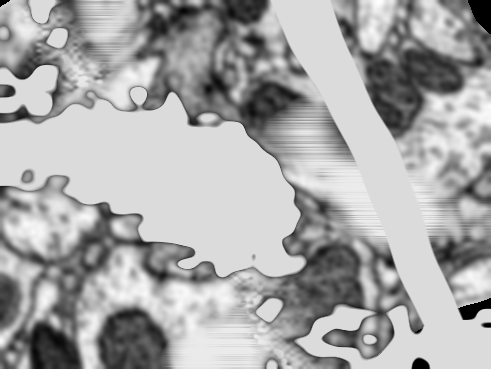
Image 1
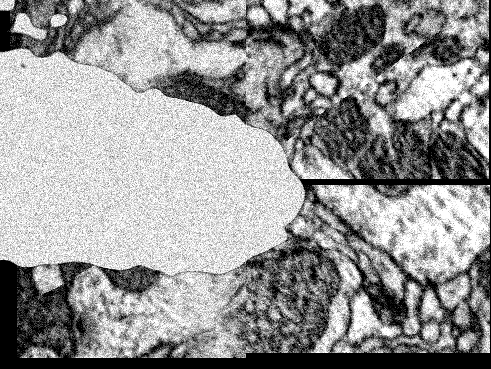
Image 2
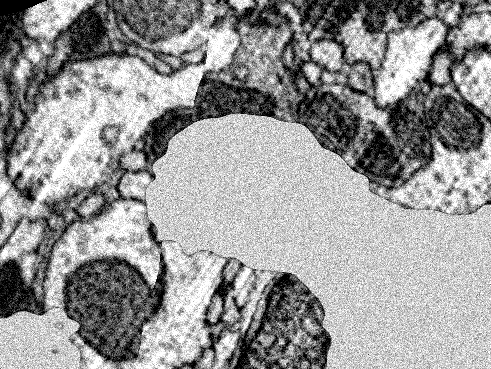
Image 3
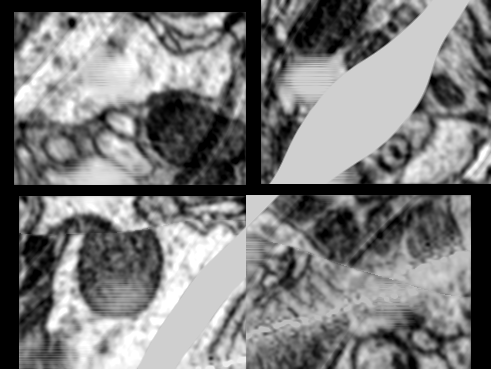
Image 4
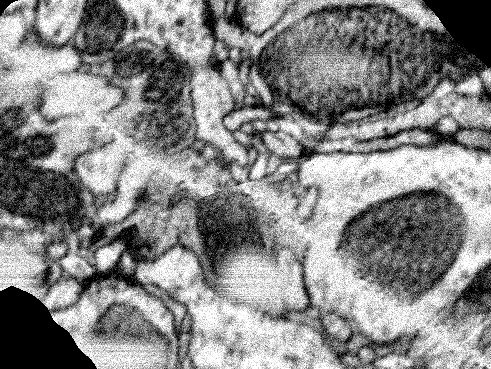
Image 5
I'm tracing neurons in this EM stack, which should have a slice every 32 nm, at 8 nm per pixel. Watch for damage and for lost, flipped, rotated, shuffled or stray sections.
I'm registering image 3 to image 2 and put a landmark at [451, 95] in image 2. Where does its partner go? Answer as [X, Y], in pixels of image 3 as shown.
[430, 56]

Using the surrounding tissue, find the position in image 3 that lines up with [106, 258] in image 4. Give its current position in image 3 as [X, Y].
[92, 301]

